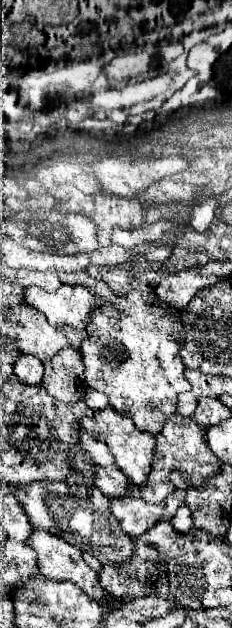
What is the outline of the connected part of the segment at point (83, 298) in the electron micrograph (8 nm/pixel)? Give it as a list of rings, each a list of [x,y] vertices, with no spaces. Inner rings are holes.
[[[64,284],[56,292],[46,292],[38,286],[30,286],[26,288],[26,302],[38,308],[52,326],[70,326],[80,332],[90,324],[92,312],[104,306],[104,298],[92,294],[82,286],[70,284]]]

